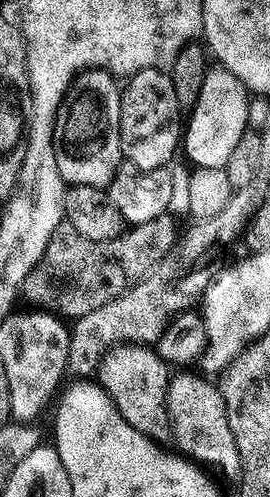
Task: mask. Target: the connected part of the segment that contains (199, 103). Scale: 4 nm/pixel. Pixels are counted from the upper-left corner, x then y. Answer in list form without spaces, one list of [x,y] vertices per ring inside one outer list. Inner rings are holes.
[[[212,67],[205,72],[198,97],[190,106],[192,114],[188,117],[188,126],[182,129],[182,153],[188,156],[190,166],[200,168],[223,169],[234,151],[238,139],[248,129],[246,111],[250,94],[244,85],[230,71]]]

